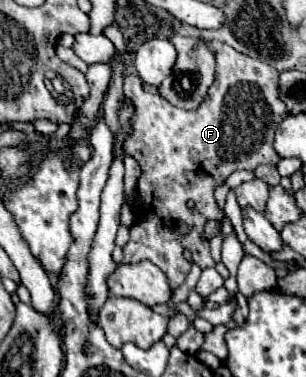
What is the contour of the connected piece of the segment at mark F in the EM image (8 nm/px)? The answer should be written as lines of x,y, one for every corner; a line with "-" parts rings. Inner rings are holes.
216,44
216,80
210,86
206,100
196,110
182,110
172,106
160,94
148,94
142,90
140,76
124,76
124,96
134,108
130,118
130,134
126,138
126,152
132,154
140,168
142,176
138,180
140,204
134,206
136,222
130,228
130,240
122,248
124,262
142,262
150,260
156,264
168,278
170,290
176,290
188,276
192,264
200,268
210,268
216,262
210,256
210,242
204,238
204,226
210,220
224,220
224,210
214,198
214,190
226,182
226,178
236,170
256,170
256,166
276,166
282,156
274,150
274,134
280,122
288,116
286,104
280,98
280,72
252,56
246,56
226,44
-
186,202
196,202
196,212
188,210
-
180,226
188,226
188,232
182,232
-
184,248
192,252
192,260
184,258

